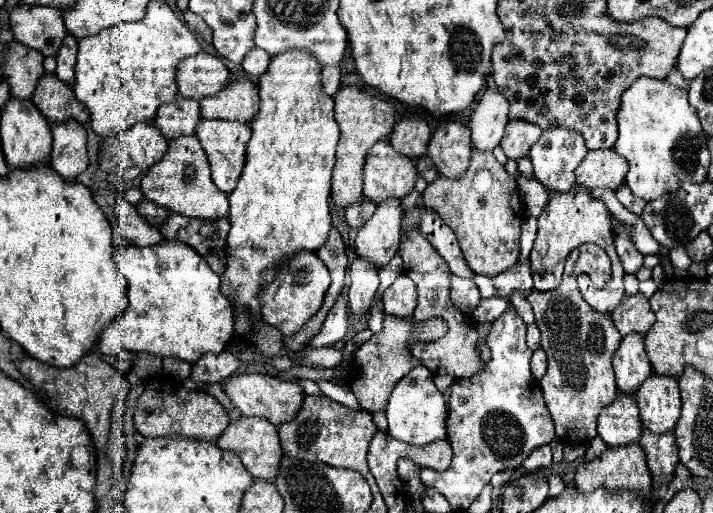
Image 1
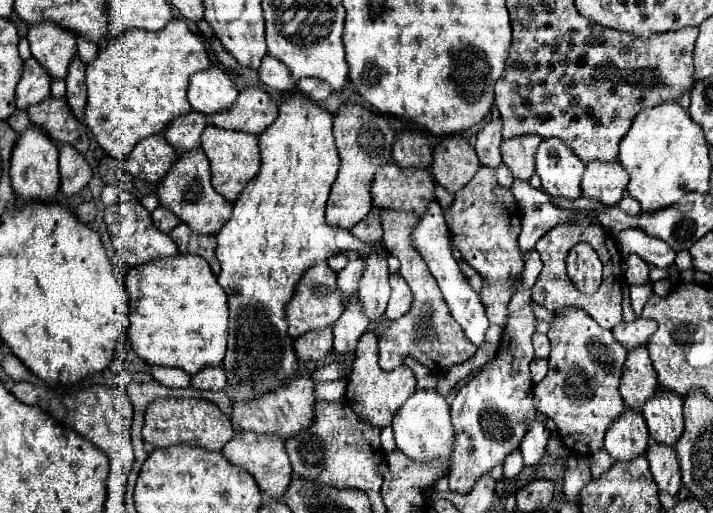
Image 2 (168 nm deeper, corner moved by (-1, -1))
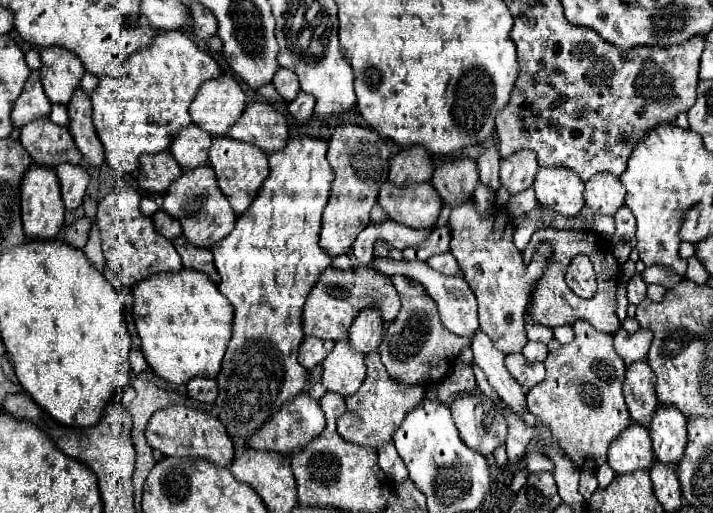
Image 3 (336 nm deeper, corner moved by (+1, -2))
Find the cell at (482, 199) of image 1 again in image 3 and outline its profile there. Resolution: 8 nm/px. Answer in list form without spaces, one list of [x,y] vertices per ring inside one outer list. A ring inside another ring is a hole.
[[[463,201],[451,209],[451,253],[457,259],[465,281],[479,303],[479,329],[491,337],[495,347],[509,353],[519,353],[525,343],[525,309],[529,293],[537,283],[537,275],[527,275],[527,265],[513,245],[515,225],[507,211],[497,211],[491,217],[481,217],[475,201]]]

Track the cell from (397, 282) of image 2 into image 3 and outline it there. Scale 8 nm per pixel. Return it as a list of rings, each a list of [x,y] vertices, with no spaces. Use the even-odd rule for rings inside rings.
[[[327,267],[319,275],[319,281],[315,283],[315,287],[311,289],[305,301],[303,315],[301,315],[303,333],[319,337],[319,339],[331,339],[331,341],[347,339],[347,329],[351,327],[353,319],[359,315],[363,307],[369,307],[371,303],[377,303],[381,307],[383,319],[387,323],[397,317],[401,303],[389,277],[381,275],[373,267],[355,267],[349,271]]]

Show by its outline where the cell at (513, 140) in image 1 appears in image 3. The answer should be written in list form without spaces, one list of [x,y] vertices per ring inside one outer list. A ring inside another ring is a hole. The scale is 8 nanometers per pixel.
[[[517,151],[507,159],[501,159],[501,185],[509,189],[511,195],[525,191],[533,185],[537,173],[535,151]]]

